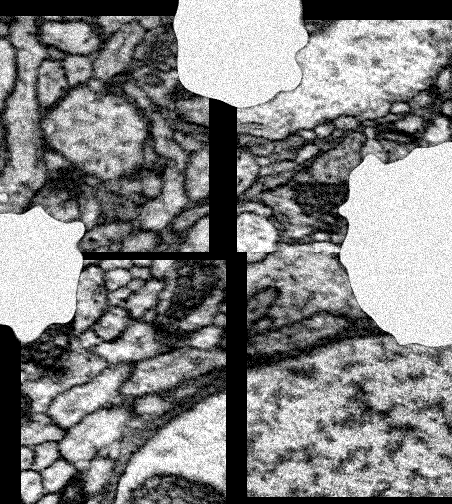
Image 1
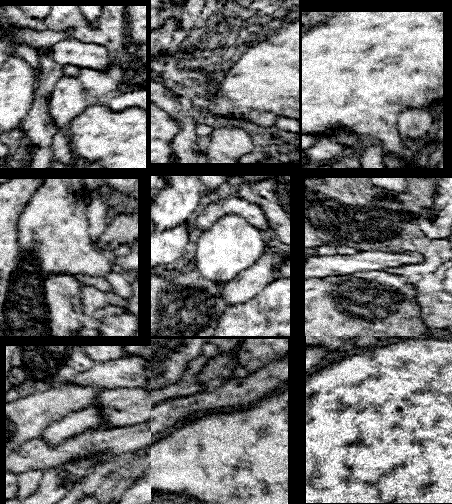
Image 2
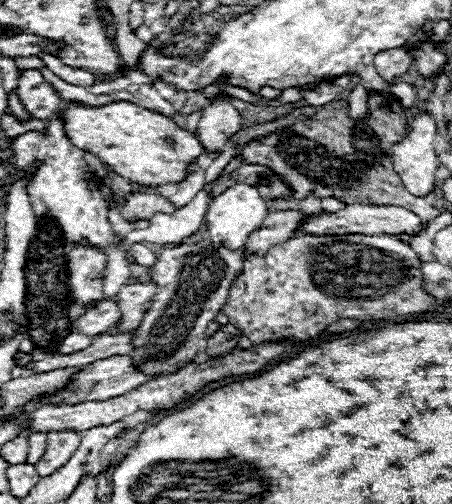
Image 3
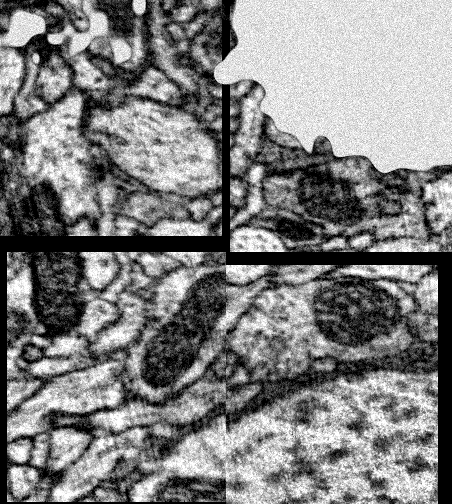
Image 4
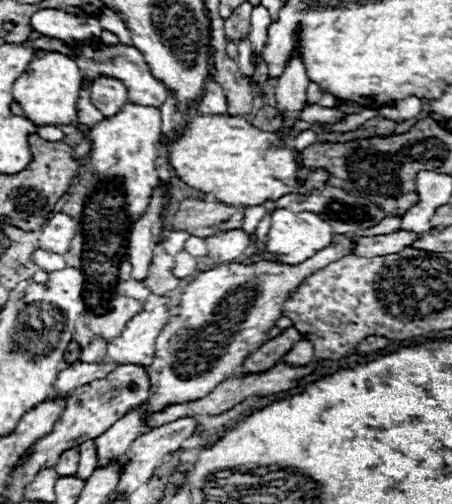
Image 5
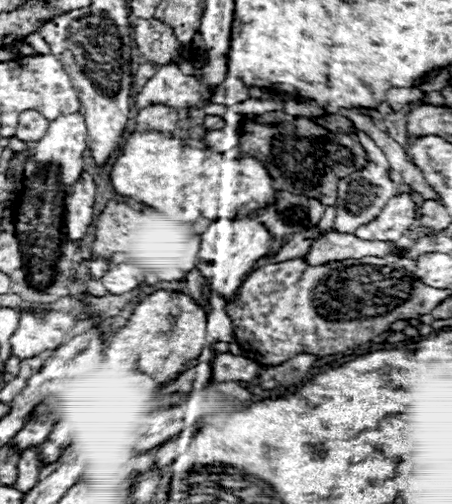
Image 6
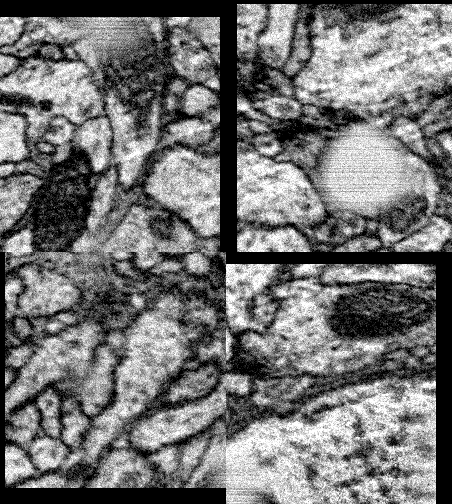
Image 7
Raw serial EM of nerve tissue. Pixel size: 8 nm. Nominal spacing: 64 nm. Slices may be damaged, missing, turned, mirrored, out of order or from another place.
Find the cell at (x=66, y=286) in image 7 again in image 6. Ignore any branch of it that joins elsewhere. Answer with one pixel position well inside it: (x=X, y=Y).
(x=36, y=334)

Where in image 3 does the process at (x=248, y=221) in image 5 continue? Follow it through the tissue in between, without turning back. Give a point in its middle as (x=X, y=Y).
(x=195, y=183)

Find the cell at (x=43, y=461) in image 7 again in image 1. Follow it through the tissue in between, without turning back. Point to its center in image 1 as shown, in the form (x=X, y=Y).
(x=29, y=485)

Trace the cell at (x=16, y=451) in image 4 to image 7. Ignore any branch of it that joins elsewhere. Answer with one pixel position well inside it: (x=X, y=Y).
(x=50, y=408)

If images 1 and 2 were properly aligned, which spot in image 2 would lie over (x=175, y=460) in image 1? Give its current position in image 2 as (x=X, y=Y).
(x=157, y=476)

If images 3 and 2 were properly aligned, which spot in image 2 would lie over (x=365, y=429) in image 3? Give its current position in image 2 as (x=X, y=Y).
(x=364, y=464)

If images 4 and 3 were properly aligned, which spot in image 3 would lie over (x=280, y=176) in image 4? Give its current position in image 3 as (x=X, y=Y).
(x=258, y=131)

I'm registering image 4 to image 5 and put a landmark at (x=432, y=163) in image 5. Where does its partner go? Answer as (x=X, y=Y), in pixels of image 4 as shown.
(x=388, y=181)

